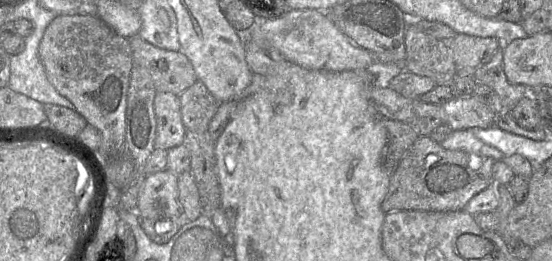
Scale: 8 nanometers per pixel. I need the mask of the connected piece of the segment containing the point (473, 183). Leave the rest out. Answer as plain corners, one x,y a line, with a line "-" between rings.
419,136
402,156
392,173
386,196
382,202
385,214
414,210
423,212
451,212
465,210
466,204
476,194
493,185
492,166
495,160
460,150
447,150
429,136

